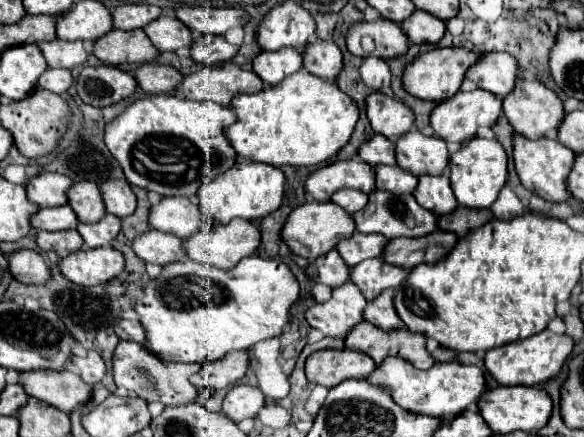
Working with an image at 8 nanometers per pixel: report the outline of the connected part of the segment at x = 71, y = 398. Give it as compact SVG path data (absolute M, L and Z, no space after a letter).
M30 370L20 372L18 380L28 396L44 400L62 412L72 412L90 400L92 388L80 380L74 372L54 372L54 370Z

